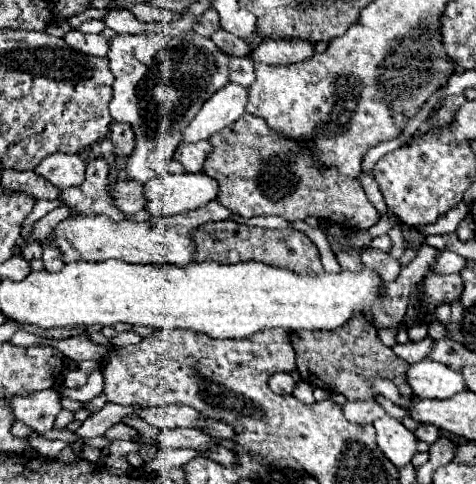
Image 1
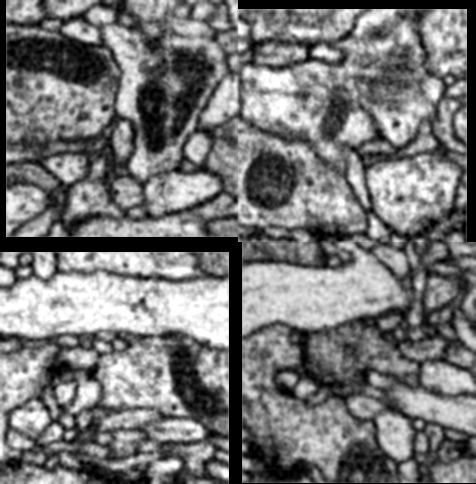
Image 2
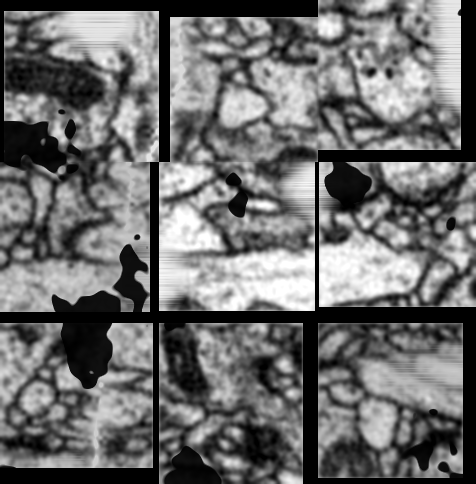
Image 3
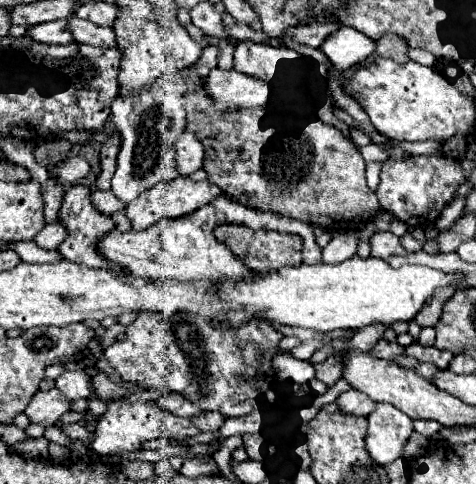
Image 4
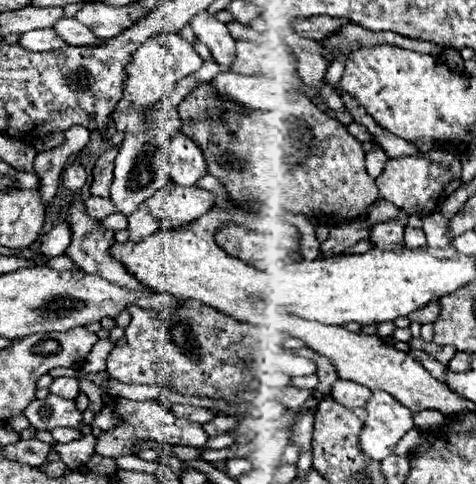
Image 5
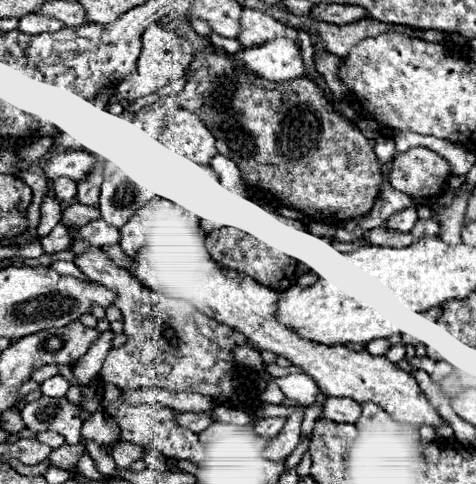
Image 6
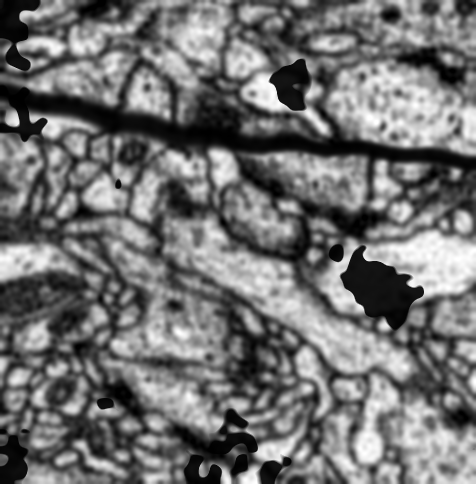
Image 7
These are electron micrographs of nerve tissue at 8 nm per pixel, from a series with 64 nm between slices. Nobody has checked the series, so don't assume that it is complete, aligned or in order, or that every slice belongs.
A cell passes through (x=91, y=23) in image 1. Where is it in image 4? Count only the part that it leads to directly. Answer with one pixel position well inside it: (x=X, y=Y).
(x=100, y=13)

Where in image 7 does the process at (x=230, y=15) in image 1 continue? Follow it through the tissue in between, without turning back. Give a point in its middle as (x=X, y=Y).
(x=250, y=14)

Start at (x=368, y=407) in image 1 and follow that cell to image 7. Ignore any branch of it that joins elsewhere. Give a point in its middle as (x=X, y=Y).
(x=348, y=390)

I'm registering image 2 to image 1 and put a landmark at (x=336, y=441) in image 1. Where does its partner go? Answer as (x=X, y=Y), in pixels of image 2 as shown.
(x=340, y=439)

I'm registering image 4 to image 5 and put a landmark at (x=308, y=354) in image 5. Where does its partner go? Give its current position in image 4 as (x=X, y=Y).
(x=309, y=361)

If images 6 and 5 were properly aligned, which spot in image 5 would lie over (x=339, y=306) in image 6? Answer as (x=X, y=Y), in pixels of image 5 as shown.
(x=347, y=286)

